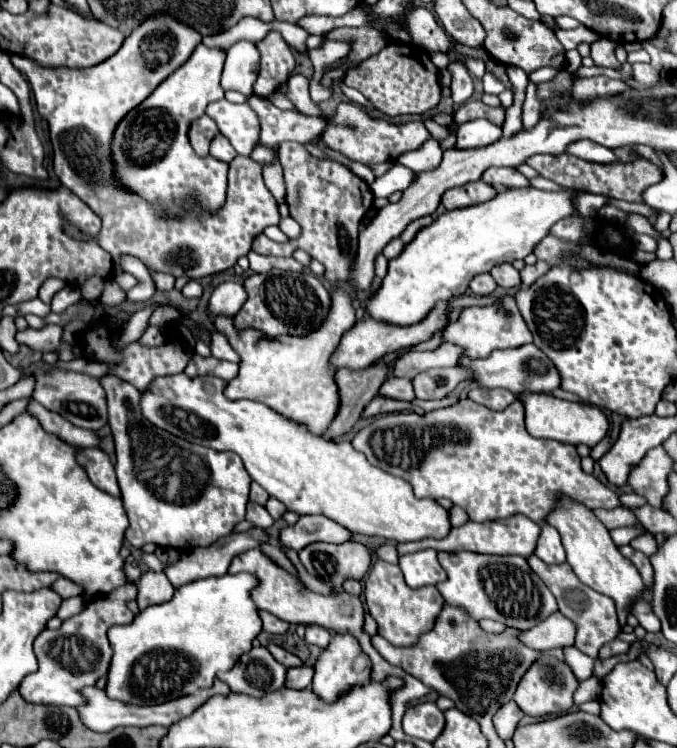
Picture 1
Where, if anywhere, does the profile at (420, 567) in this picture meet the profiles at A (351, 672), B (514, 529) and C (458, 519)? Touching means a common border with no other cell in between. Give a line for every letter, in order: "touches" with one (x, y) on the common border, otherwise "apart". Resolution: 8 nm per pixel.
A: apart
B: touches (419, 550)
C: apart

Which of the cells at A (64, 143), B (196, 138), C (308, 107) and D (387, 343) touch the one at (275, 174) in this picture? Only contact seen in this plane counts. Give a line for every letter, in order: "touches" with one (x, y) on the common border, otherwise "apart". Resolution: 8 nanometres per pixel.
A: touches (267, 187)
B: apart
C: apart
D: apart

